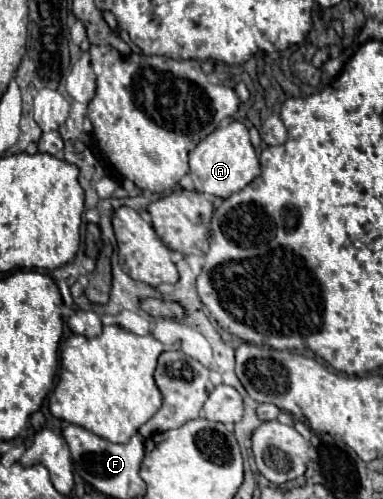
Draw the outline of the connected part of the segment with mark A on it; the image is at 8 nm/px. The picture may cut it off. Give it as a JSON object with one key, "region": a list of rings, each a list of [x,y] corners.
{"region":[[[230,122],[226,128],[216,128],[190,152],[190,178],[194,188],[216,198],[228,198],[260,176],[260,162],[250,144],[248,128],[242,122]]]}

